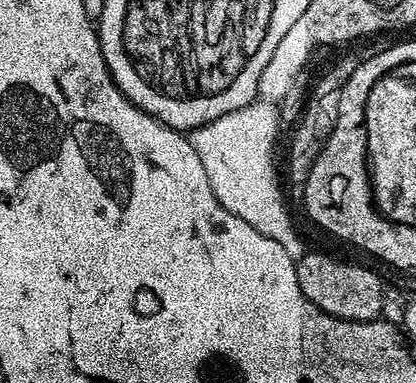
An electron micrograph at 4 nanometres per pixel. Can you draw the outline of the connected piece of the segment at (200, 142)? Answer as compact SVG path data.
M255 101L246 107L236 109L232 113L224 113L224 117L216 117L203 127L189 132L188 138L192 149L196 149L196 157L200 157L200 165L204 165L204 173L208 173L208 185L212 185L212 193L216 193L216 201L228 209L228 213L236 213L256 229L256 233L264 233L264 237L272 237L284 248L295 261L306 254L307 244L302 244L294 223L290 220L290 211L282 200L282 191L278 188L278 175L274 172L274 142L278 139L278 111L273 102Z

